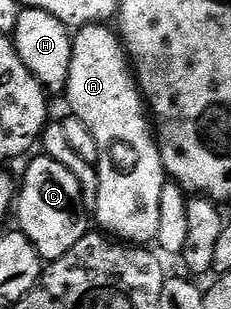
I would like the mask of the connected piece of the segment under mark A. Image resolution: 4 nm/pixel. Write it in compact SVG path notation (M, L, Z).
M106 24L84 25L74 30L71 38L73 59L69 63L69 79L65 90L65 98L71 104L70 112L85 127L89 127L89 135L97 139L99 152L99 194L93 206L93 221L104 234L114 235L124 243L147 247L155 241L157 226L161 219L161 191L165 184L163 160L159 154L159 143L153 132L145 102L137 88L137 82L129 68L127 50L114 28Z

